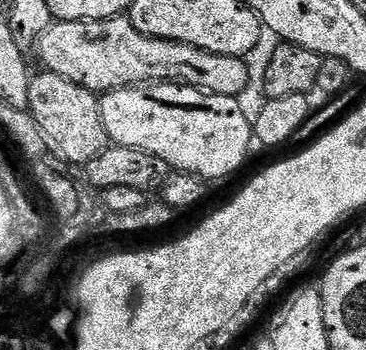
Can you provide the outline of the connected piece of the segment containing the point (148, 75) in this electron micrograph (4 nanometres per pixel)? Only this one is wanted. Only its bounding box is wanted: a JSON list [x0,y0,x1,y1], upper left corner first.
[35,16,248,98]

